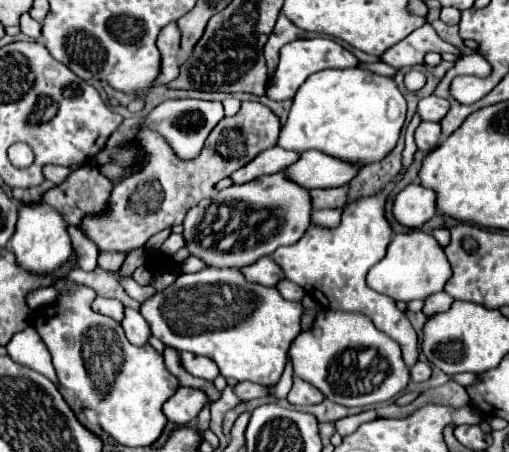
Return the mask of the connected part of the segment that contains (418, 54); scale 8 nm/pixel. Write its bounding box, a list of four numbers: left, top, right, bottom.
[380,23,462,69]

